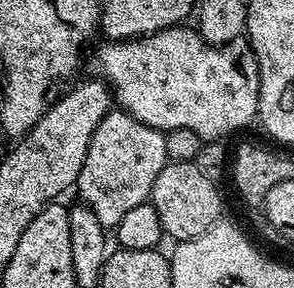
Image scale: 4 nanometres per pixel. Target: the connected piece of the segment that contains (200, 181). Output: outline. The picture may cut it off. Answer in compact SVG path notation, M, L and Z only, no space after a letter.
M190 160L170 161L157 179L153 181L149 202L153 210L157 210L157 218L161 218L164 237L172 241L192 240L214 224L220 223L223 212L223 196L219 193L220 185L216 181L205 178L201 170Z

